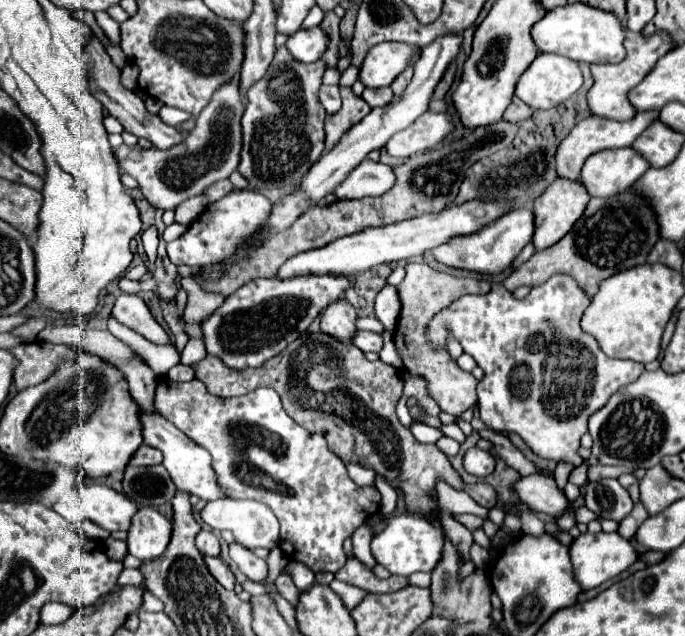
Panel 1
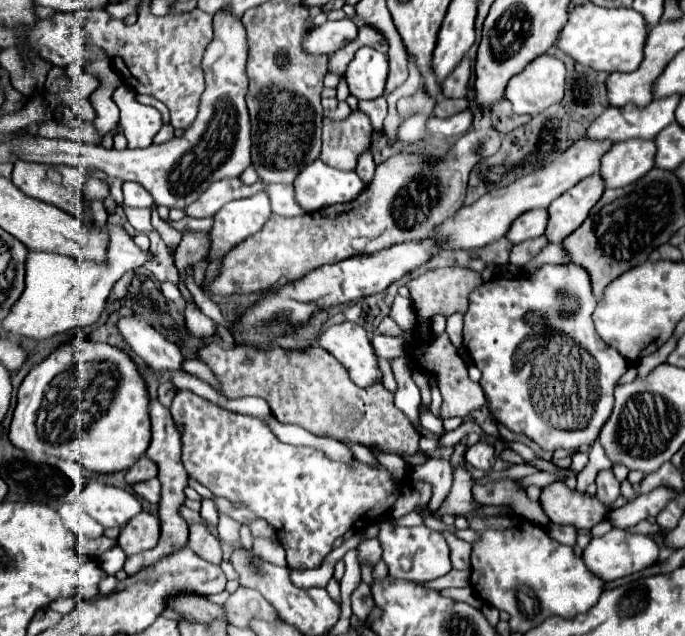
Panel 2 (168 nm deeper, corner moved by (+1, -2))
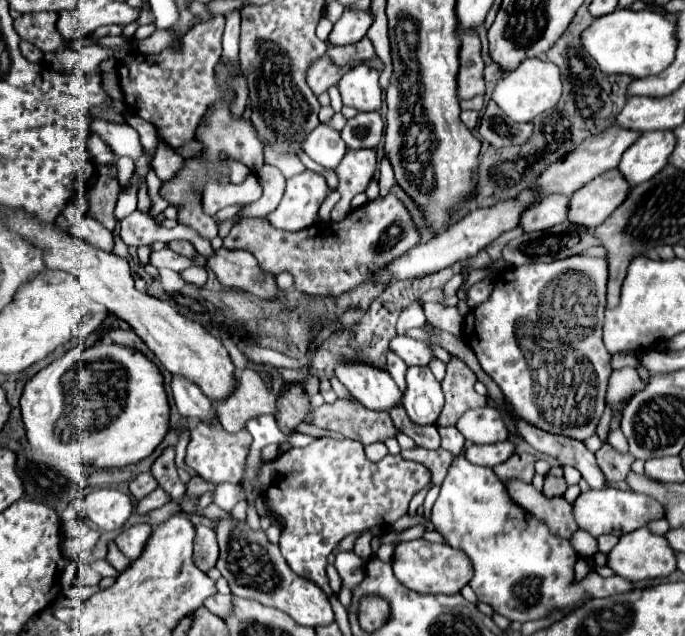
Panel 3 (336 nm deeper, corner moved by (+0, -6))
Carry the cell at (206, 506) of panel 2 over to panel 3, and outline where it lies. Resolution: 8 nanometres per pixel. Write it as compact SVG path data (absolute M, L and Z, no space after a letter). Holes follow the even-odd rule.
M219 484L215 488L215 504L219 504L223 510L233 510L233 506L243 500L243 490L237 484Z

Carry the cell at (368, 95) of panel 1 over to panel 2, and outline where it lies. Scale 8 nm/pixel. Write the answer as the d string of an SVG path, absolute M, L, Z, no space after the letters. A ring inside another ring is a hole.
M384 96L374 98L374 100L362 100L358 108L360 108L364 114L370 116L374 130L378 130L378 126L382 126L382 124L384 124L384 118L388 116L388 104L386 104L386 98L384 98Z

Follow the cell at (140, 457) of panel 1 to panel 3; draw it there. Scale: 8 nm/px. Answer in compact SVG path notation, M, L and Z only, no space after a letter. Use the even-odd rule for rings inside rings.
M139 474L139 476L135 476L135 478L129 482L129 490L131 490L131 496L133 496L135 500L145 498L145 496L151 494L155 488L157 488L157 482L155 482L155 478L153 478L151 474Z

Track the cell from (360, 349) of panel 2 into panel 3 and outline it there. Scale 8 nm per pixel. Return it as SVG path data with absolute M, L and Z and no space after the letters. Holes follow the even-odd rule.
M339 364L335 370L339 382L369 410L389 412L401 404L403 392L385 370L377 370L367 364Z

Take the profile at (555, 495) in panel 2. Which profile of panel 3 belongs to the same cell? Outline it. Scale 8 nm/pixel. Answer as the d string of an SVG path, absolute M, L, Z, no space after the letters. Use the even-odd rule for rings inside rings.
M603 488L603 490L589 490L583 492L577 502L573 504L575 510L575 520L581 530L589 532L591 536L599 538L601 534L613 534L613 536L623 536L633 530L639 530L647 526L653 520L663 518L663 506L655 502L655 498L647 498L645 494L637 492L625 492L617 488Z

